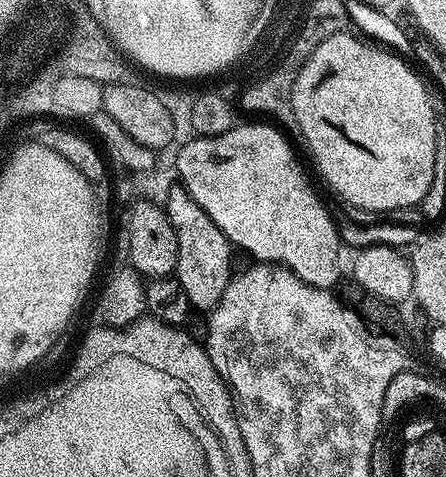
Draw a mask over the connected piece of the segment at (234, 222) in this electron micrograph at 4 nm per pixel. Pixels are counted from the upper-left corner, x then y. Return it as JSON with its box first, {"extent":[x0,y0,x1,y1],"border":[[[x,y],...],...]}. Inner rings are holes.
{"extent":[176,122,341,288],"border":[[[242,122],[222,135],[203,135],[183,145],[178,150],[176,165],[180,186],[188,191],[203,213],[207,213],[207,217],[219,225],[234,248],[242,247],[247,254],[254,255],[254,260],[262,263],[285,267],[312,287],[336,288],[337,278],[341,275],[341,239],[337,236],[337,227],[329,211],[313,192],[288,141],[280,135],[282,132],[268,122],[253,122],[257,123]]]}

